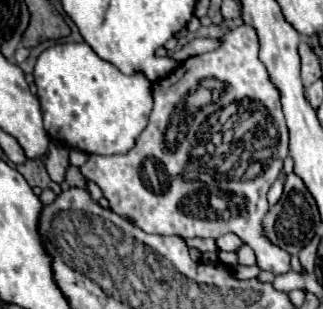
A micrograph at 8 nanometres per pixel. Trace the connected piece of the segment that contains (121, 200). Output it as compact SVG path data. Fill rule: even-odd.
M240 25L236 29L230 29L226 31L222 37L220 37L220 47L208 51L208 53L202 53L202 55L196 55L196 57L190 57L186 59L180 67L176 67L176 71L172 71L168 77L160 79L154 83L152 87L152 95L154 95L154 109L152 109L152 115L150 115L150 121L148 121L148 127L138 135L134 147L124 153L124 155L90 155L88 161L80 167L82 175L88 179L88 181L94 181L104 197L110 201L110 209L114 213L118 213L120 217L126 217L130 223L138 225L138 229L146 231L146 233L158 233L158 235L182 235L182 237L220 237L222 233L236 233L246 245L250 245L254 251L256 251L256 257L258 257L258 267L262 271L270 271L272 275L284 275L288 271L292 271L290 267L290 255L272 245L264 235L262 235L262 219L268 211L268 201L266 201L266 193L270 189L270 185L278 179L278 175L282 173L282 163L288 155L288 129L286 129L286 121L284 121L284 115L282 115L282 105L278 101L278 89L274 89L274 83L270 81L270 75L266 73L266 67L262 65L260 57L258 57L258 35L254 33L254 29L250 29L250 25ZM202 81L216 81L218 87L212 89L212 95L210 95L210 101L200 105L194 113L186 113L186 97L192 95L200 85Z

